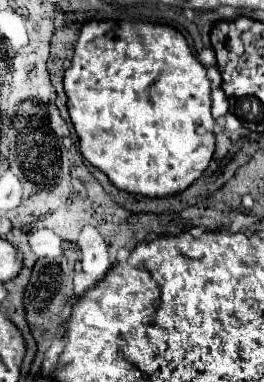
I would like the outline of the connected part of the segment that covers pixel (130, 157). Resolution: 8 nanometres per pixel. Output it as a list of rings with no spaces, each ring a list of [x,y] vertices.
[[[113,20],[108,21],[88,21],[82,25],[80,29],[80,39],[74,47],[74,57],[70,67],[64,73],[64,91],[68,97],[68,113],[72,119],[72,125],[78,133],[80,139],[80,151],[84,155],[84,159],[94,165],[96,169],[100,169],[102,173],[108,175],[108,179],[118,187],[124,189],[128,193],[136,193],[136,195],[144,195],[144,197],[168,197],[168,195],[176,195],[182,193],[188,185],[192,185],[202,171],[208,167],[216,141],[214,141],[214,119],[210,115],[210,81],[206,77],[206,69],[202,67],[202,63],[192,55],[186,39],[182,33],[178,33],[174,27],[170,25],[159,25],[143,22],[121,21],[114,23]]]

